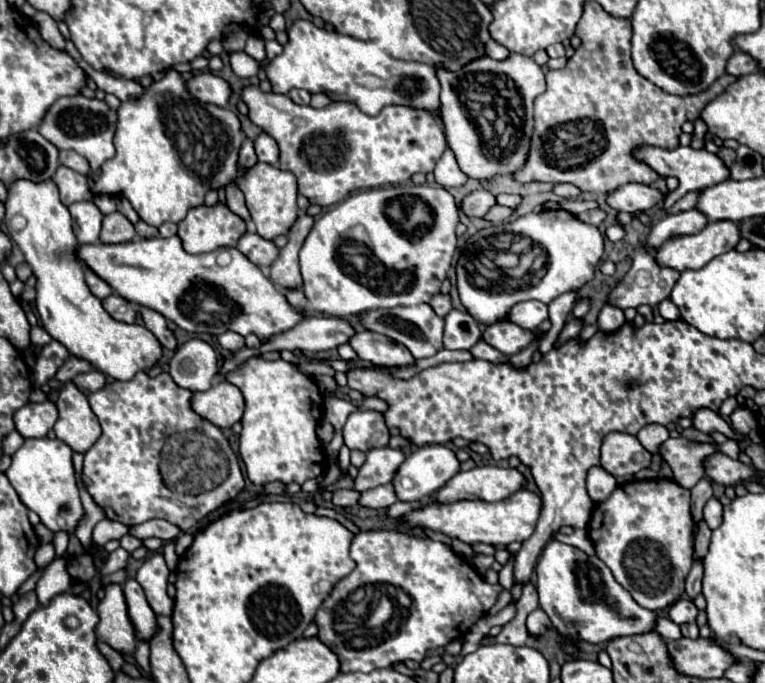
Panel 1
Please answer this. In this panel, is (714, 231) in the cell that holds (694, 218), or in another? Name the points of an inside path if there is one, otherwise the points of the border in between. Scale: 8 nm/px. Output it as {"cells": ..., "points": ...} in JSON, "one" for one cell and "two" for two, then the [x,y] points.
{"cells":"two","points":[[653,250],[660,249],[661,244],[664,244],[671,238],[698,234],[710,221]]}

